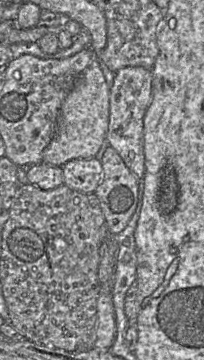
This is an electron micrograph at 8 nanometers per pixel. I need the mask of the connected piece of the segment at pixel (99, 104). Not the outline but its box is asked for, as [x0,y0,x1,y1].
[41,59,110,167]

